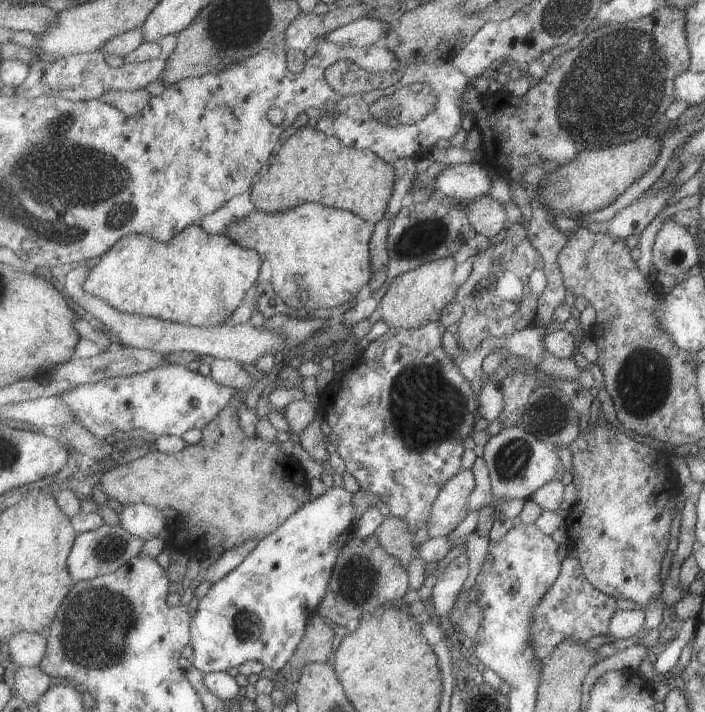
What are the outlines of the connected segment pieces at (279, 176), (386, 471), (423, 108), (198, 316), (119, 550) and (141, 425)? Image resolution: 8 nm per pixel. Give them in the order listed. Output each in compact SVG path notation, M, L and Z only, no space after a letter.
M306 126L299 128L277 151L265 178L256 179L253 183L252 200L255 209L269 214L281 214L285 210L291 210L291 206L307 202L321 202L325 206L352 211L367 222L377 225L385 216L389 200L393 196L397 182L395 176L395 168L373 150L349 148L335 135L328 136L316 127Z
M439 321L425 327L419 327L418 329L413 328L413 330L395 330L390 328L384 335L371 342L367 349L364 350L360 362L354 367L351 374L347 374L347 372L339 374L331 386L323 392L323 396L330 396L326 398L326 403L324 404L325 418L332 431L338 435L337 453L346 464L346 470L340 475L343 488L347 488L354 495L361 489L375 494L381 502L385 502L389 506L391 515L403 518L409 524L413 534L417 534L425 526L429 525L433 506L440 490L451 478L460 472L461 454L464 452L463 440L467 438L467 434L473 428L473 418L475 418L475 410L477 410L477 400L475 400L467 380L459 374L456 364L449 360L449 356L441 348L441 334L443 334L443 330L445 328L439 324Z
M413 84L377 100L371 106L375 120L387 126L413 125L426 120L433 110L435 96L429 84Z
M199 224L183 230L170 242L160 242L148 235L129 234L121 238L101 262L92 269L85 290L104 299L120 312L161 318L173 323L217 328L233 318L261 278L264 258L254 249L235 243L228 235L208 234Z
M105 524L97 530L79 533L68 561L74 584L117 572L134 557L141 555L145 542L143 538L130 534L122 525Z
M165 364L135 376L111 378L97 384L75 385L59 398L69 404L77 422L99 439L113 439L115 432L142 429L149 439L171 435L181 437L187 430L204 430L217 414L233 402L237 389L215 382L211 375L191 371L187 365Z

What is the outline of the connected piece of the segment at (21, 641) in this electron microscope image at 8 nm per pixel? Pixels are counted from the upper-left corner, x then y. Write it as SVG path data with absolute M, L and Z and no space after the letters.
M36 631L17 634L5 644L11 666L40 667L49 646L47 633Z

